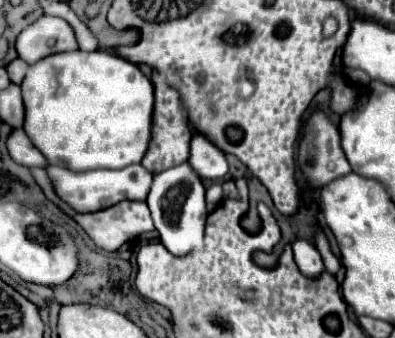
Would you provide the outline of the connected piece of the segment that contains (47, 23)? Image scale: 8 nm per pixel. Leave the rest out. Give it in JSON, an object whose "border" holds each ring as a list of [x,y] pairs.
{"border":[[[40,16],[16,38],[16,52],[28,64],[34,64],[52,52],[68,52],[76,48],[78,44],[72,28],[56,16]]]}

